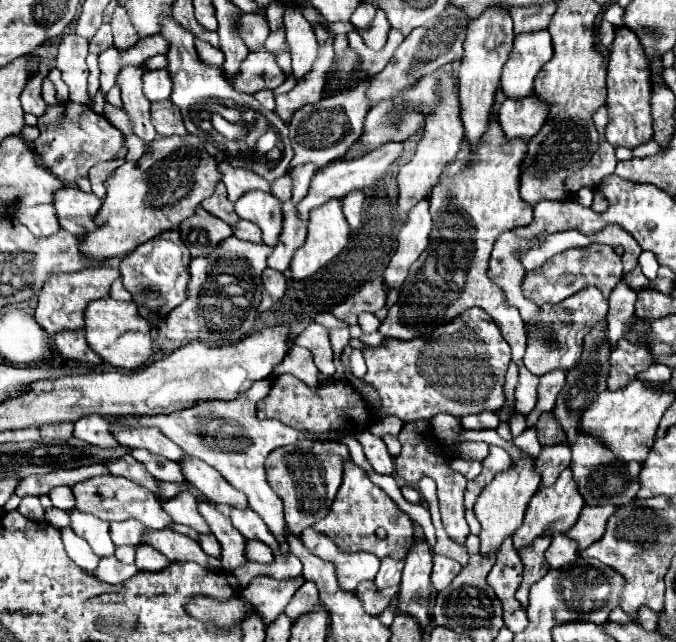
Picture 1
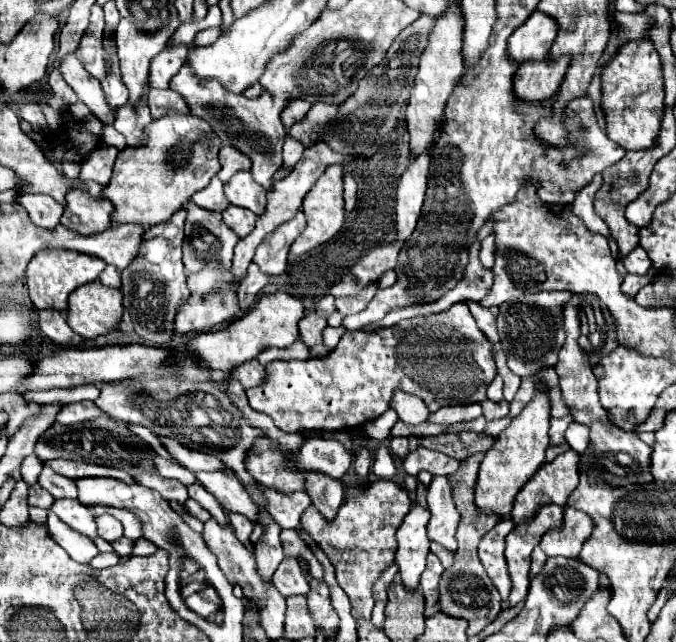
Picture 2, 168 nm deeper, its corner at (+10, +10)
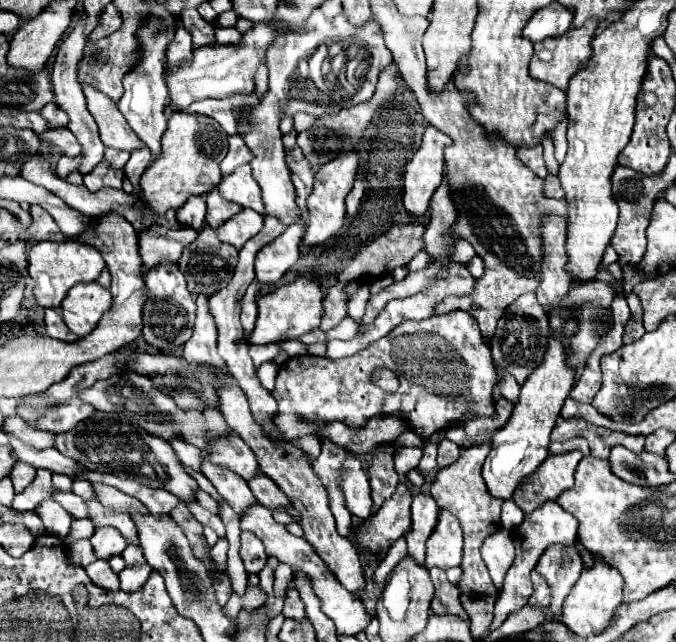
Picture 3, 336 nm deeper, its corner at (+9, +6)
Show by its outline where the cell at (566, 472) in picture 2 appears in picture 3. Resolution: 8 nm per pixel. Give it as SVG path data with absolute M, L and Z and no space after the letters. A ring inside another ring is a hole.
M579 451L565 455L549 455L539 469L519 485L513 501L523 513L533 513L545 501L555 501L563 491L571 489L573 473L581 461Z

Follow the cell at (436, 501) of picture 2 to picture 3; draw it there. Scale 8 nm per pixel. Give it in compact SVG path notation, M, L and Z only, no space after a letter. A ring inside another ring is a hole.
M441 509L439 521L435 525L435 531L427 539L427 569L429 567L441 567L449 569L461 563L461 551L463 551L463 533L459 527L459 521L453 513Z

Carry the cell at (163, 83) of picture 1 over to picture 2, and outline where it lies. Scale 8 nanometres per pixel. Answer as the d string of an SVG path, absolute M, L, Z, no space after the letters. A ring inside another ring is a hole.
M170 45L162 53L158 53L158 57L154 57L150 65L150 87L168 89L170 79L186 63L186 57L188 57L186 45Z

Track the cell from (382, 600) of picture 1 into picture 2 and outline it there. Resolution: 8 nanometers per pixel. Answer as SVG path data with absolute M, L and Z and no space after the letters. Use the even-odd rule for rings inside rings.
M374 481L366 489L352 485L348 487L348 499L340 507L334 521L326 521L314 507L310 507L302 515L302 527L314 537L320 549L330 557L336 567L336 577L344 593L352 603L352 615L358 619L370 619L374 599L372 585L380 577L380 573L392 565L396 553L396 529L402 519L410 511L410 497L406 489L402 489L394 481Z

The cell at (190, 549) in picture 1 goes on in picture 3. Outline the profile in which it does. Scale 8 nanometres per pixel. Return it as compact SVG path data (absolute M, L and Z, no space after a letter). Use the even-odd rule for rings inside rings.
M55 491L53 493L53 499L59 501L59 505L63 505L63 509L67 509L71 515L75 515L75 519L87 519L89 517L87 505L85 505L85 501L79 495Z

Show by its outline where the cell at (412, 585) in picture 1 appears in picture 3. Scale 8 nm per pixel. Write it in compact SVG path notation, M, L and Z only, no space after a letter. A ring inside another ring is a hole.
M415 495L411 505L411 529L405 533L409 545L409 557L413 557L419 565L425 565L425 541L435 529L435 521L439 515L437 503L427 495Z

